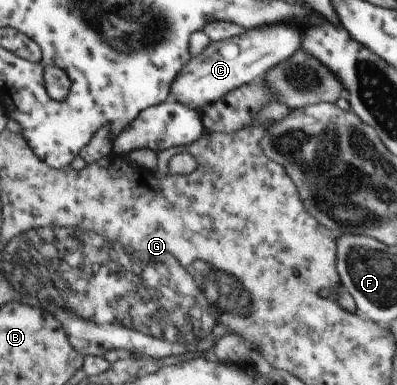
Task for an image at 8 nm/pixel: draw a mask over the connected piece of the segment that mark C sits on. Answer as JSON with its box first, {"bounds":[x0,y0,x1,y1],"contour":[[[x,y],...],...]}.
{"bounds":[171,24,302,112],"contour":[[[276,24],[248,30],[241,36],[236,36],[221,42],[212,42],[200,55],[192,59],[182,68],[178,77],[174,79],[171,94],[184,105],[200,112],[204,106],[209,106],[225,98],[231,91],[239,87],[250,85],[259,79],[264,79],[266,73],[274,66],[285,62],[302,47],[302,31],[294,24]]]}

